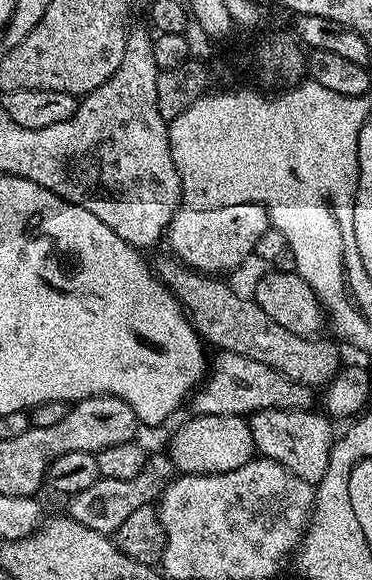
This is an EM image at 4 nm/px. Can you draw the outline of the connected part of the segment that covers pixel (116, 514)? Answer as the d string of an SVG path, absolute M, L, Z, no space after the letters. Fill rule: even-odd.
M151 454L146 460L146 468L140 473L136 473L136 477L132 477L128 481L98 478L88 489L69 496L69 518L75 519L80 525L98 531L102 535L113 536L114 531L120 529L120 525L124 525L124 521L128 521L128 516L136 513L136 509L151 506L165 491L175 475L176 468L174 462L170 460L169 454Z

